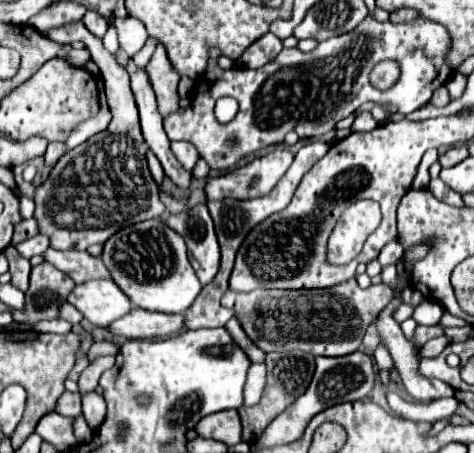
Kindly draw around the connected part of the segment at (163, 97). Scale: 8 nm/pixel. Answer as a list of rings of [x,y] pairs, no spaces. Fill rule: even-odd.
[[[158,43],[156,51],[152,55],[152,65],[146,65],[146,71],[150,75],[150,83],[154,87],[160,113],[168,115],[168,113],[176,111],[178,109],[178,81],[180,81],[180,75],[172,67],[162,43]]]

